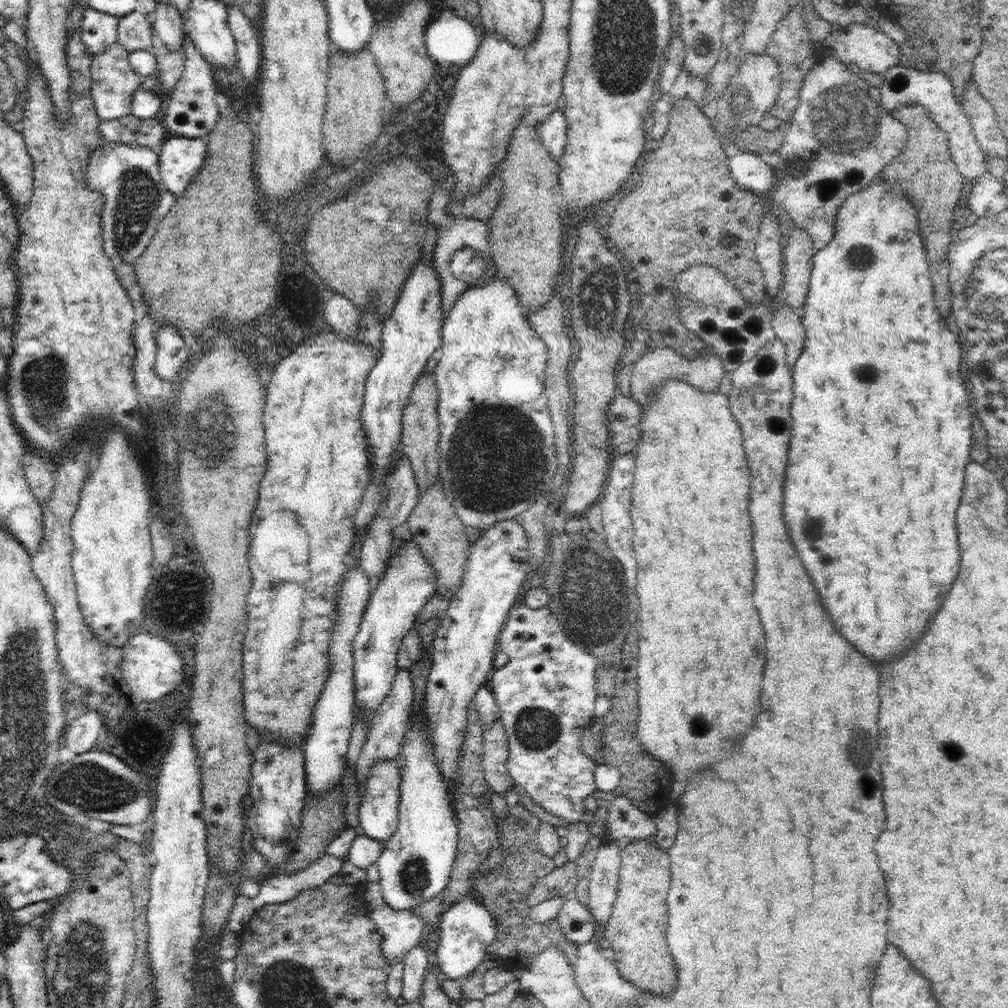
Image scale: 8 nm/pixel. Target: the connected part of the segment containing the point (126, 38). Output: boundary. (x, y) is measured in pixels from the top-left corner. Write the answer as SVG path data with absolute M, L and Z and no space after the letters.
M134 9L118 20L117 41L128 51L152 50L155 31L147 15L141 9Z

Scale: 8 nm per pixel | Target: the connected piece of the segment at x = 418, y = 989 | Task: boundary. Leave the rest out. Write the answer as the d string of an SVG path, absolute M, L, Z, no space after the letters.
M418 944L408 951L403 963L401 996L408 1002L412 1002L422 998L422 983L429 965L427 951Z

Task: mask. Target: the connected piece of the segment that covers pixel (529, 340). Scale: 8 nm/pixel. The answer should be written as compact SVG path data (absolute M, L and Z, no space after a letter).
M490 277L484 285L463 286L456 303L452 305L448 315L444 316L442 342L436 352L438 361L433 375L436 379L436 387L438 387L437 411L440 438L437 449L439 452L439 478L444 485L444 493L452 500L452 505L454 505L454 509L456 509L456 513L458 513L458 517L464 526L473 526L480 531L490 529L494 523L512 519L526 511L532 502L538 498L544 484L548 480L553 480L558 468L558 458L556 458L556 450L554 450L554 424L545 392L548 350L544 341L534 331L534 327L530 325L527 316L522 313L518 302L516 289L504 277Z

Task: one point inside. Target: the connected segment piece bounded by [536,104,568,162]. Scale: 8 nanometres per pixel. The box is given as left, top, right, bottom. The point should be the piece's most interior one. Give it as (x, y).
(552, 131)

